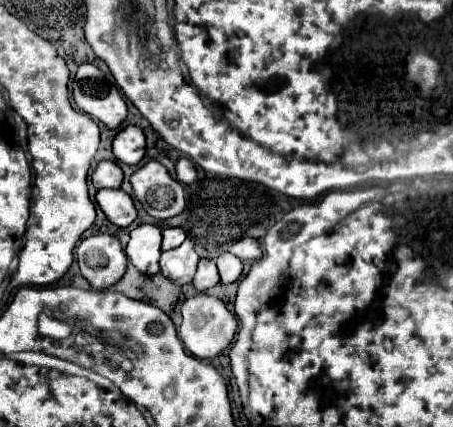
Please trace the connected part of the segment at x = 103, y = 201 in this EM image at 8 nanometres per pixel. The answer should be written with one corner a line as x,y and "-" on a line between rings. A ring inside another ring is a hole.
120,188
118,190
98,190
96,202
100,204
100,208
106,214
106,218
112,224
120,226
120,228
126,228
126,226
130,226
136,220
138,212
134,208
134,202

